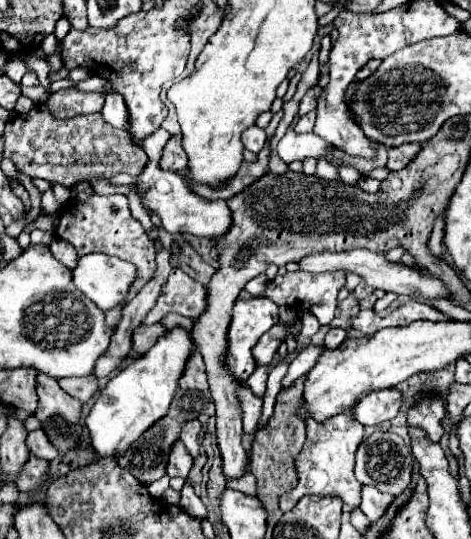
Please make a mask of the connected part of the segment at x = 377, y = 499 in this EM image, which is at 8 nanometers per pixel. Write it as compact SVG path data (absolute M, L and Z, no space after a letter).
M362 486L362 502L360 508L368 516L368 520L378 520L384 514L388 504L392 502L392 494L382 494L374 486Z

